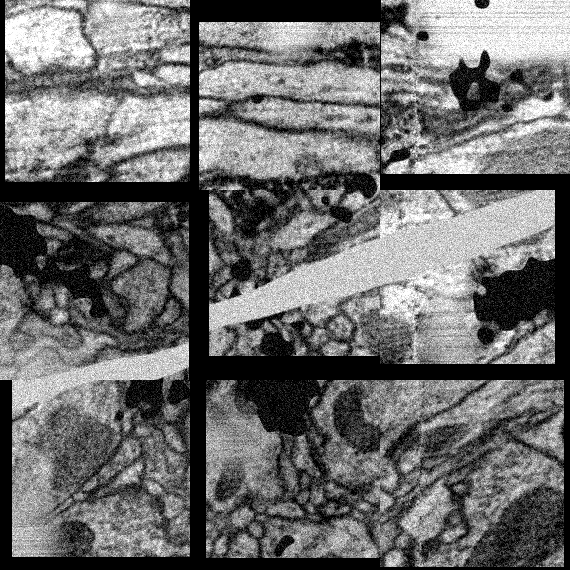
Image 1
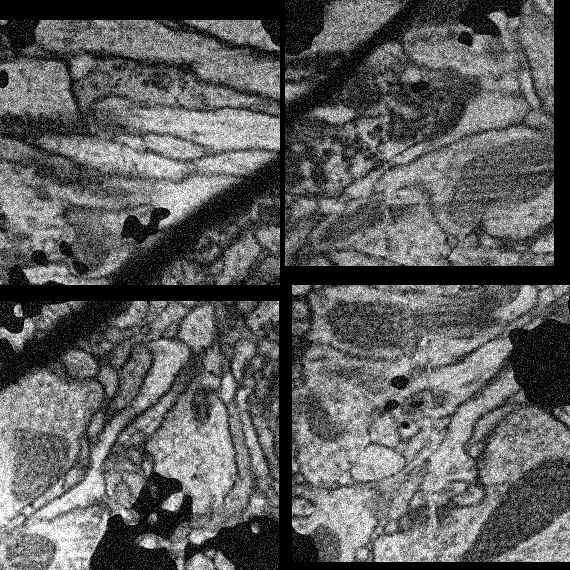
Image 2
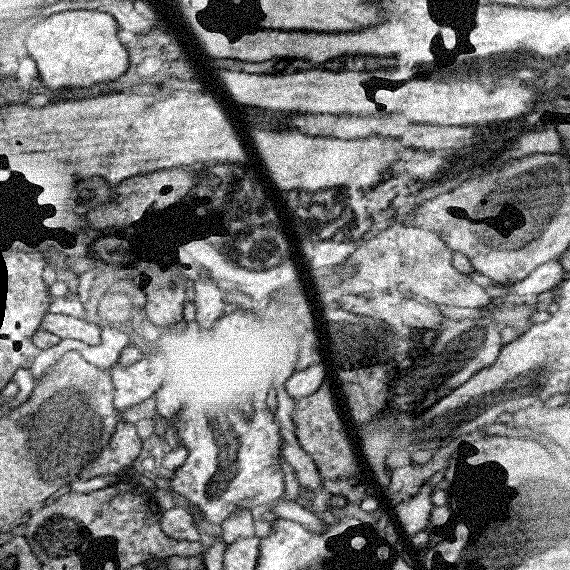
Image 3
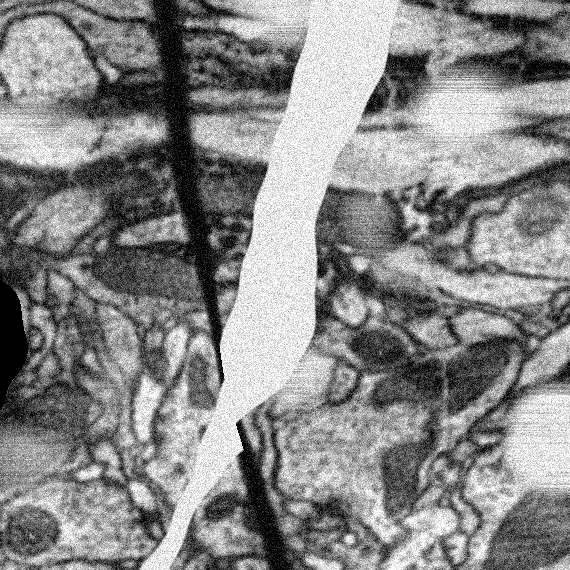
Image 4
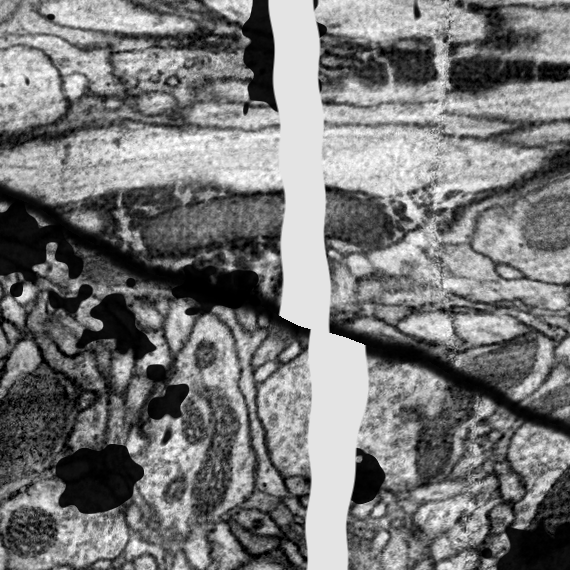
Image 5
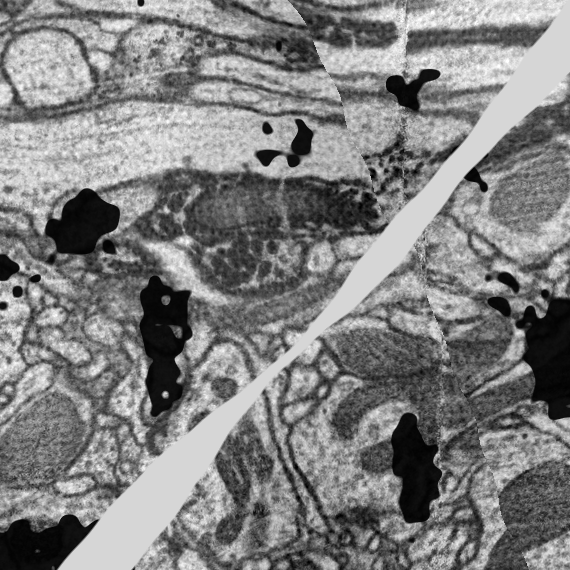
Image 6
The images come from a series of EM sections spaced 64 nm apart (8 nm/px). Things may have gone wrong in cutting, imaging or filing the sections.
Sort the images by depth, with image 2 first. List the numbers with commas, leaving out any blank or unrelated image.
2, 1, 3, 6, 5, 4

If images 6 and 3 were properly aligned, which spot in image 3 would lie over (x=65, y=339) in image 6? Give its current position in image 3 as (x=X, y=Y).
(x=80, y=324)

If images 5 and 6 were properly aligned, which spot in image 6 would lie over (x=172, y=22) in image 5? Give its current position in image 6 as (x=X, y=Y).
(x=183, y=0)

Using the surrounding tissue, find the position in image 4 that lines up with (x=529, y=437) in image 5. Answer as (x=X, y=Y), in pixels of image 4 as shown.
(x=482, y=470)

